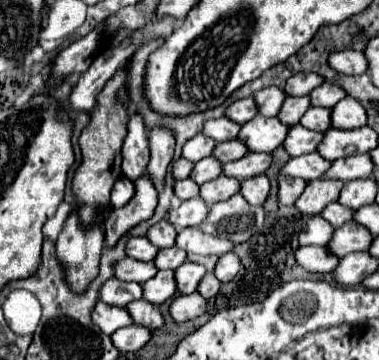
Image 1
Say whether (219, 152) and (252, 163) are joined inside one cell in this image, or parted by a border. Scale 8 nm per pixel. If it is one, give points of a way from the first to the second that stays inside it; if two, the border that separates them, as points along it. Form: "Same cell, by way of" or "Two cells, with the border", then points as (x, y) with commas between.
Two cells, with the border (223, 165), (230, 162), (234, 162), (234, 160), (239, 160), (240, 158), (242, 158), (242, 156), (245, 156), (249, 153)

